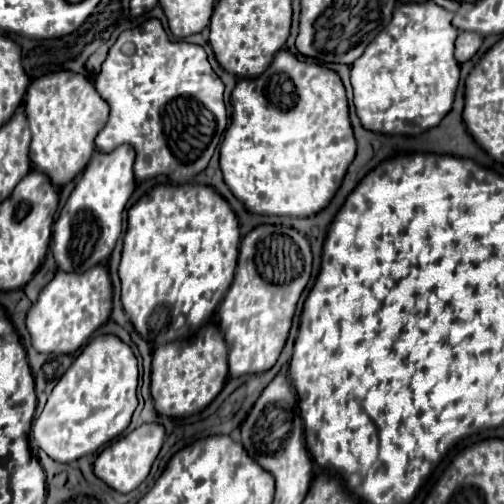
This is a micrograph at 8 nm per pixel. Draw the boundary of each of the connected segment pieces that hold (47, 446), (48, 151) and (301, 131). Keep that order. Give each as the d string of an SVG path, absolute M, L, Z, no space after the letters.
M99 335L91 339L79 357L71 363L65 375L59 379L51 391L43 413L35 419L30 430L30 438L45 451L51 459L59 463L71 463L83 455L95 453L101 445L119 437L131 423L131 415L137 409L137 359L127 343L117 335Z
M55 71L31 81L25 95L25 115L31 129L29 157L33 167L43 171L55 187L63 187L91 159L93 141L107 123L109 105L85 75Z
M281 49L269 69L255 79L239 79L231 93L233 115L221 145L221 171L233 195L259 215L291 215L309 217L319 213L339 189L347 167L355 157L355 137L349 121L345 87L337 71L315 61L297 59L287 49Z

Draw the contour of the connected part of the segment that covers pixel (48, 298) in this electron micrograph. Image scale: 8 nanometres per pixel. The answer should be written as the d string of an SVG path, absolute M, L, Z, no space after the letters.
M95 265L85 273L57 271L27 313L27 331L31 335L33 347L43 353L73 355L89 341L91 333L109 319L111 299L113 287L105 265Z

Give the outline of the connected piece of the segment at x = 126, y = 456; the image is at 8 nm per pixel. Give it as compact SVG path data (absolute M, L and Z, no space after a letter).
M143 423L141 427L133 429L131 433L127 433L125 437L113 441L109 447L105 447L99 457L93 463L95 475L105 481L109 487L113 487L119 493L129 493L133 491L151 471L151 465L155 461L155 457L161 451L163 445L163 437L165 437L165 429L159 423Z

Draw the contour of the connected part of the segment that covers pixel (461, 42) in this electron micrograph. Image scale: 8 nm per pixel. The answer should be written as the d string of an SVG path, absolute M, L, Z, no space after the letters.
M461 31L459 37L457 37L457 41L455 41L455 59L459 63L471 59L477 53L477 49L481 47L481 41L483 41L483 37L479 33Z

